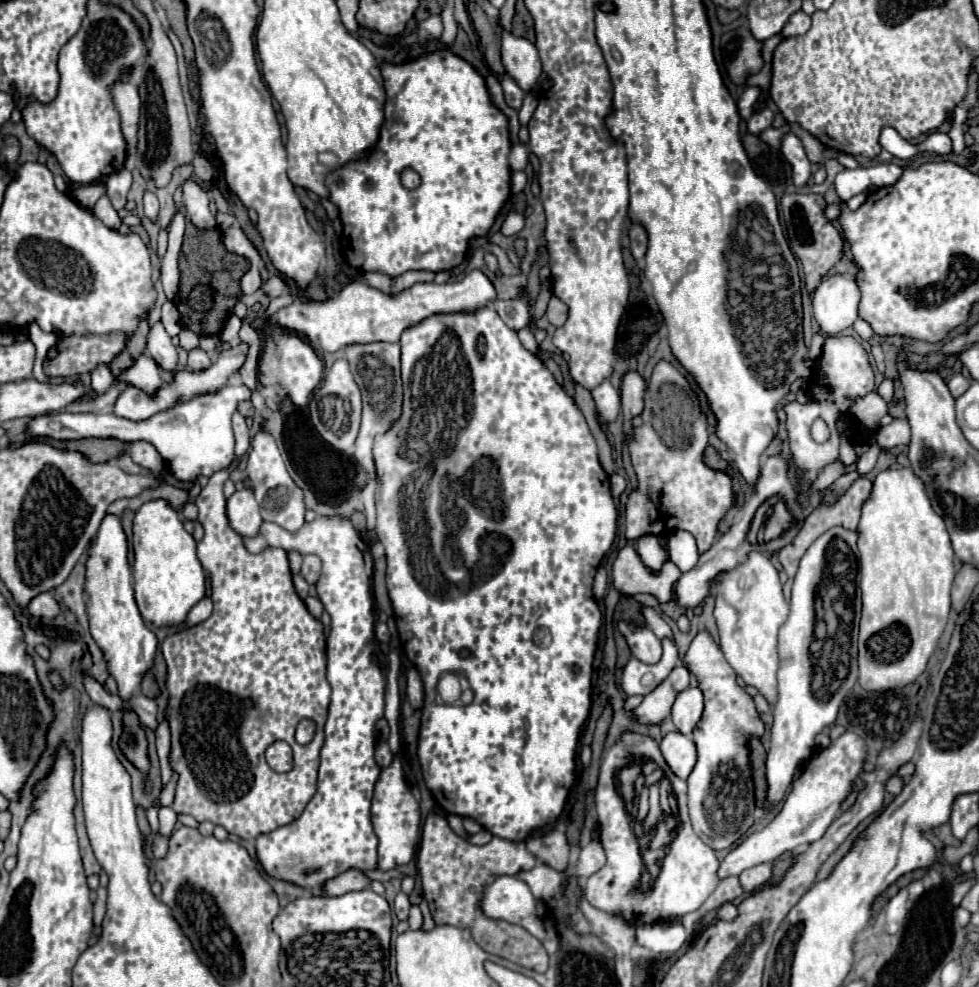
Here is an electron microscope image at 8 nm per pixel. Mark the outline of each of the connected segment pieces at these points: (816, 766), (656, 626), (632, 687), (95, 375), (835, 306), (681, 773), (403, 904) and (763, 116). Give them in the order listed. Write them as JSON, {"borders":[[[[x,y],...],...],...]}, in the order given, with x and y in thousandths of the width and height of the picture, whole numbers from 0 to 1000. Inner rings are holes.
{"borders":[[[[861,743],[857,749],[849,753],[845,759],[835,759],[832,765],[826,769],[824,779],[810,789],[808,803],[802,810],[798,824],[777,842],[765,846],[757,856],[753,856],[734,876],[734,891],[743,891],[749,887],[757,887],[757,882],[771,878],[775,874],[792,872],[802,862],[810,862],[818,856],[826,856],[841,848],[845,838],[857,824],[859,812],[865,807],[869,793],[877,783],[882,783],[882,769],[884,769],[884,753],[873,743]]],[[[657,615],[657,623],[659,623],[659,629],[661,629],[661,633],[663,633],[663,637],[673,645],[673,647],[677,647],[677,645],[685,645],[685,635],[667,619],[667,617],[663,617],[663,615]]],[[[677,647],[676,658],[676,668],[669,674],[655,672],[649,666],[642,668],[642,672],[636,678],[636,692],[634,692],[634,696],[640,704],[661,704],[661,702],[665,702],[681,686],[681,682],[689,674],[698,672],[694,668],[694,658],[687,651],[687,647]]],[[[103,368],[103,370],[99,370],[99,374],[95,374],[95,378],[93,378],[93,394],[103,400],[103,398],[107,398],[107,396],[111,394],[111,390],[113,390],[115,384],[117,384],[117,382],[115,382],[115,378],[113,378],[113,372],[111,372],[109,368]]],[[[849,279],[830,297],[830,319],[843,339],[855,339],[875,325],[879,295],[875,285]]],[[[681,743],[675,751],[675,763],[694,789],[702,789],[712,773],[712,757],[704,745]]],[[[410,903],[410,905],[403,909],[403,925],[406,925],[406,929],[408,929],[408,931],[416,931],[416,927],[418,927],[418,919],[420,919],[418,909]]],[[[779,108],[767,117],[767,121],[763,123],[763,131],[765,131],[765,135],[775,137],[779,131],[788,129],[788,123],[790,123],[790,112]]]]}

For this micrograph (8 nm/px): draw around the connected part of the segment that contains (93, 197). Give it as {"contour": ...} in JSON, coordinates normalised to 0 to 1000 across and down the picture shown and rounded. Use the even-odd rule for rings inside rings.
{"contour":[[[93,185],[93,187],[83,187],[83,189],[79,189],[75,198],[77,198],[77,202],[79,202],[85,210],[93,212],[93,210],[97,208],[97,204],[99,204],[105,196],[107,196],[107,187],[105,187],[105,185]]]}

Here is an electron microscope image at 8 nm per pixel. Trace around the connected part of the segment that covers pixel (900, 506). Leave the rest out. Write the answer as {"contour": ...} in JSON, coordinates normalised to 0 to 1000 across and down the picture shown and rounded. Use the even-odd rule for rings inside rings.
{"contour":[[[906,475],[892,487],[892,497],[882,512],[877,528],[879,560],[879,599],[882,617],[877,631],[877,694],[884,700],[910,700],[937,690],[953,664],[971,615],[971,593],[975,585],[973,556],[963,526],[951,516],[943,487],[931,475]]]}

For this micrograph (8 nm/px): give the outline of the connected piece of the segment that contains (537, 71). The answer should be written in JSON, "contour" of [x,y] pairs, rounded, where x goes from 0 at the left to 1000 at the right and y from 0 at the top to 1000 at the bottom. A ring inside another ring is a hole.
{"contour":[[[516,31],[512,40],[512,56],[514,56],[516,72],[528,82],[528,86],[536,94],[542,92],[551,76],[555,74],[546,46],[540,44],[538,40],[526,37]]]}

